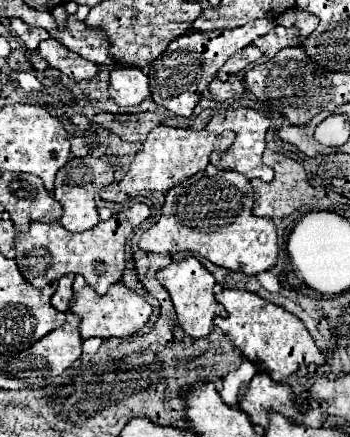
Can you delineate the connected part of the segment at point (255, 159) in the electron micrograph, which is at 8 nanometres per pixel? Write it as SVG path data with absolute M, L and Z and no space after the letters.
M238 107L238 109L226 111L226 113L216 113L216 115L208 121L204 129L216 133L216 135L228 137L228 139L230 139L228 146L230 147L230 145L232 145L232 147L230 147L228 151L216 151L216 153L212 153L210 163L216 165L218 169L234 169L234 171L246 175L248 179L258 177L258 179L262 179L262 181L272 181L274 171L272 171L268 165L262 163L262 153L264 153L264 147L266 147L264 135L266 135L268 127L270 127L270 121L268 121L262 113L258 113L258 111L250 109L250 107Z

